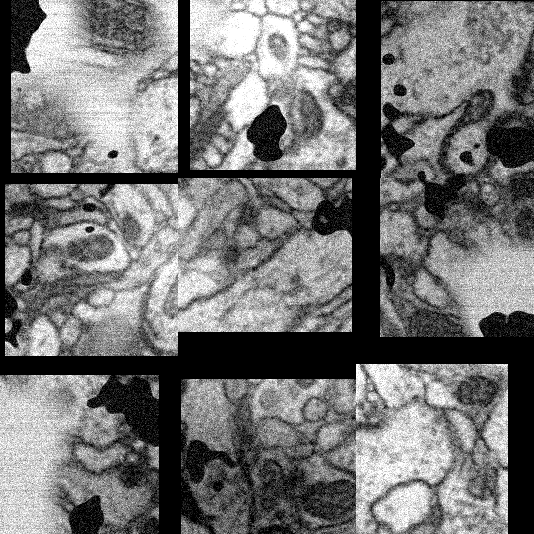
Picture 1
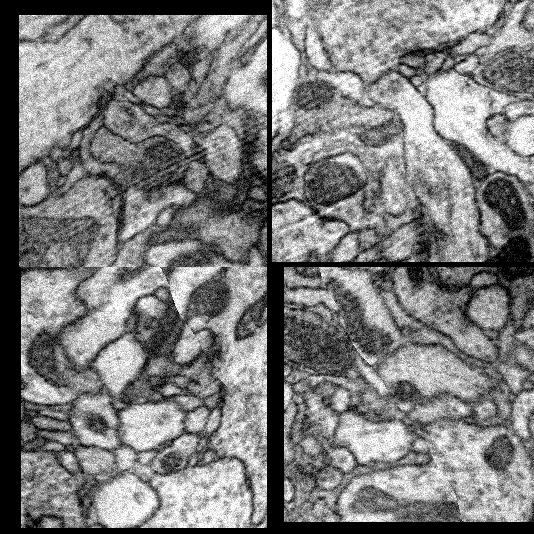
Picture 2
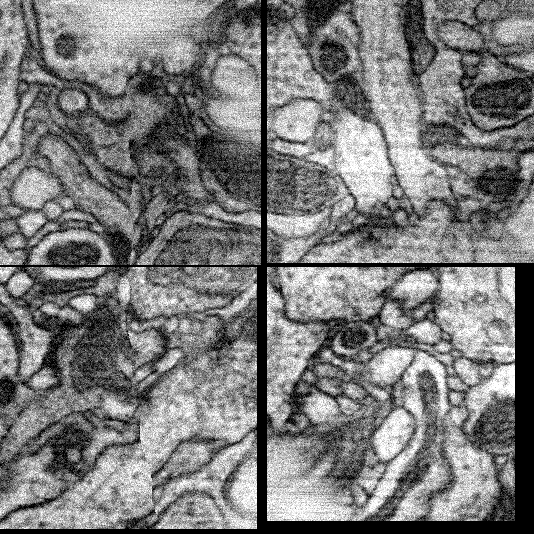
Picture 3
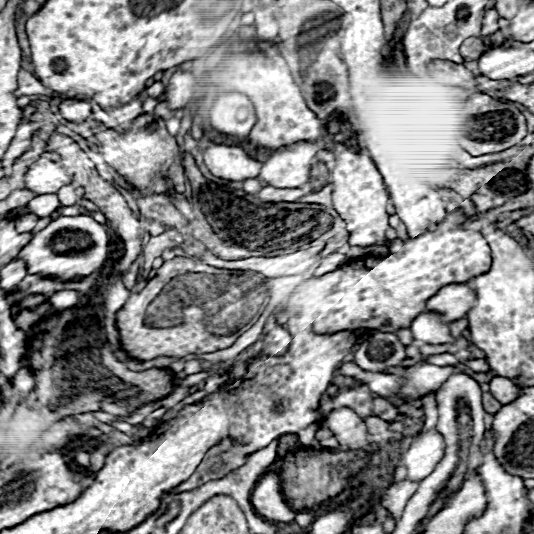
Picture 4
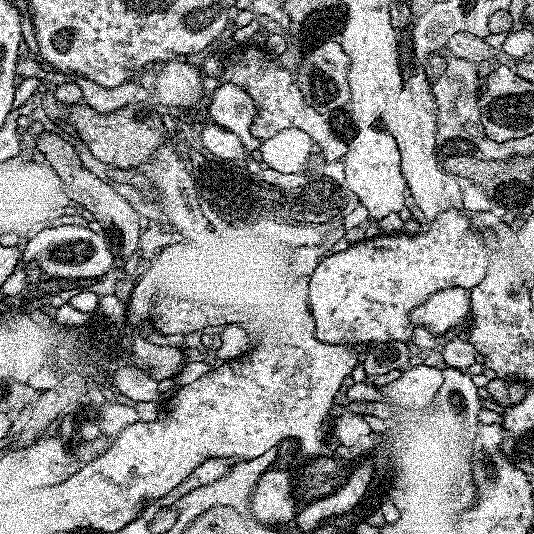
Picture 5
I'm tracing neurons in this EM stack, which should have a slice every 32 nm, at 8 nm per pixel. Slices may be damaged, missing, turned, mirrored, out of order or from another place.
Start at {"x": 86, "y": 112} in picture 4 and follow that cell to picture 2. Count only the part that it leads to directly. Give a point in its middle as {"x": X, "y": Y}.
{"x": 483, "y": 409}

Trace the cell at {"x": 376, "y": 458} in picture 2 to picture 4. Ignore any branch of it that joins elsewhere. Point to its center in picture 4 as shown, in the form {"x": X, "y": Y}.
{"x": 182, "y": 87}

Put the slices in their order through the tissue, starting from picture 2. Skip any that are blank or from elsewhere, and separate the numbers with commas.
2, 1, 5, 3, 4

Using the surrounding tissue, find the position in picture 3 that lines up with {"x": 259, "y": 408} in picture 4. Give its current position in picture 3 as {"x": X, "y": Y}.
{"x": 234, "y": 397}

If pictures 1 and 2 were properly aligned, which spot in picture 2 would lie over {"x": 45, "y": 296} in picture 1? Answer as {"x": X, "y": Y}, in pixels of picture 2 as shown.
{"x": 232, "y": 206}

